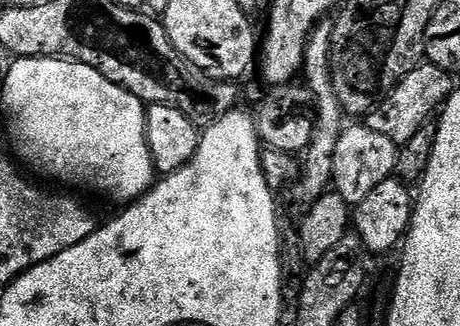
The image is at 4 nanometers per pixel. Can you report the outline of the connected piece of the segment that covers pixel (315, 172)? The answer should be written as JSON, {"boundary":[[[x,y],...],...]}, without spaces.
{"boundary":[[[328,19],[321,20],[320,24],[308,36],[308,46],[304,49],[304,67],[302,77],[305,77],[306,88],[316,98],[316,134],[308,150],[302,157],[302,178],[298,185],[304,188],[308,199],[321,197],[329,192],[333,184],[332,168],[334,167],[334,153],[338,146],[342,126],[345,124],[346,114],[340,106],[340,100],[334,87],[332,78],[332,29],[333,22]]]}

